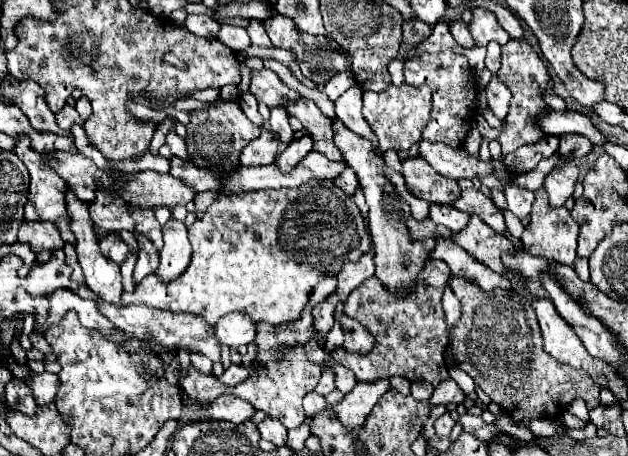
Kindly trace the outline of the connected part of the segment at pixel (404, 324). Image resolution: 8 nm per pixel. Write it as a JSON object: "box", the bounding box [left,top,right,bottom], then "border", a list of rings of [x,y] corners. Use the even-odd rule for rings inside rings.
{"box":[332,259,450,387],"border":[[[428,259],[424,271],[420,273],[420,285],[416,293],[404,299],[388,295],[376,277],[366,279],[366,283],[356,287],[344,301],[344,313],[348,313],[348,317],[356,319],[366,327],[368,333],[372,333],[376,347],[372,347],[368,355],[356,355],[344,351],[340,345],[332,349],[332,359],[338,359],[340,365],[352,369],[358,381],[376,381],[388,379],[392,375],[402,375],[410,381],[426,381],[436,387],[442,379],[448,379],[448,367],[444,363],[448,339],[440,297],[450,277],[450,267],[444,261]]]}

